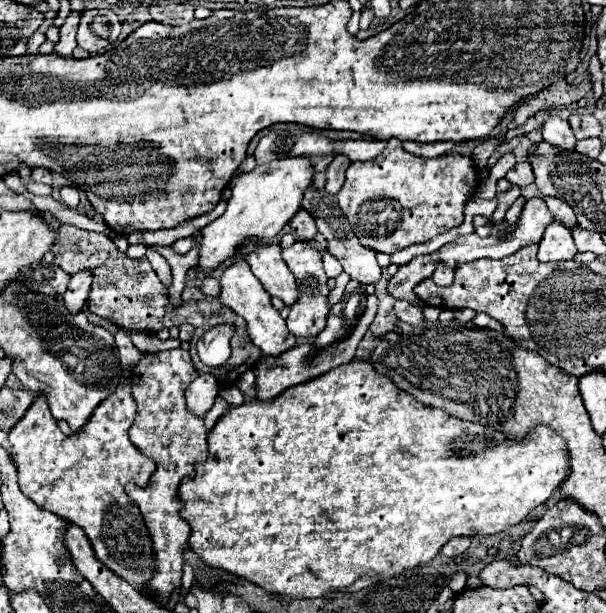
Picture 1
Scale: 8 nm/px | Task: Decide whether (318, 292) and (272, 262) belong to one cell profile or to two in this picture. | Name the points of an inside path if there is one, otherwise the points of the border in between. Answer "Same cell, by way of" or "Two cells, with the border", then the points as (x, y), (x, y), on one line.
Two cells, with the border (283, 249), (282, 259), (284, 259), (284, 261), (286, 262), (288, 269), (290, 269), (290, 271), (294, 274), (299, 293), (297, 301), (291, 306)

